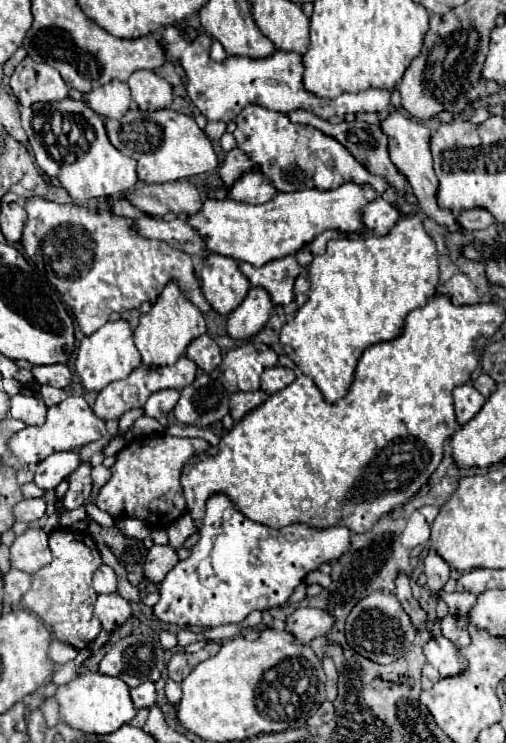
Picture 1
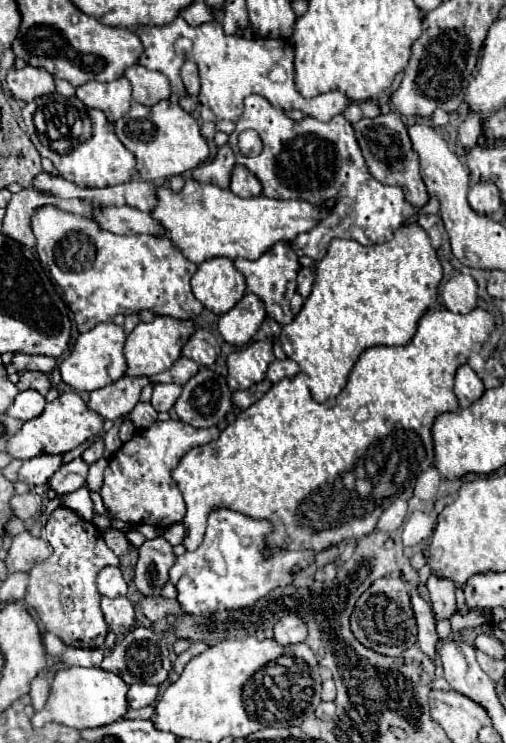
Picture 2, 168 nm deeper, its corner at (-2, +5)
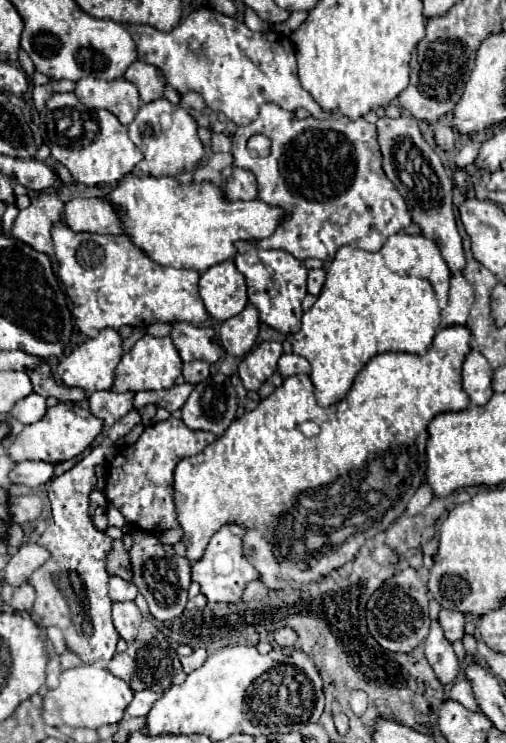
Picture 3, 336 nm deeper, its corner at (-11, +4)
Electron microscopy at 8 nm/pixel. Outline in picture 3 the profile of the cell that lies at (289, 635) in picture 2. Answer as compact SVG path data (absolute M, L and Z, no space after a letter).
M280 628L274 632L274 646L278 648L288 648L296 640L296 632L292 628Z

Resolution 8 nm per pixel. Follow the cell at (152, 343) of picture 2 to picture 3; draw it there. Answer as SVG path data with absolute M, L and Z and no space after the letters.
M142 336L134 348L122 356L120 364L114 370L114 386L112 392L140 392L140 390L164 390L170 388L176 378L182 372L182 360L170 340L166 338L152 338L152 336Z

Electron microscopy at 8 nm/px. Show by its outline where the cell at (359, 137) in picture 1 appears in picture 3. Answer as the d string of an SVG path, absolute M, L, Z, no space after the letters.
M384 116L378 120L376 126L378 126L378 142L384 156L384 172L406 200L412 222L422 228L422 234L426 238L432 238L436 242L450 272L452 274L462 272L466 266L466 258L454 216L454 204L452 204L454 180L450 176L450 170L446 170L440 156L422 138L416 118L400 116L394 120Z

